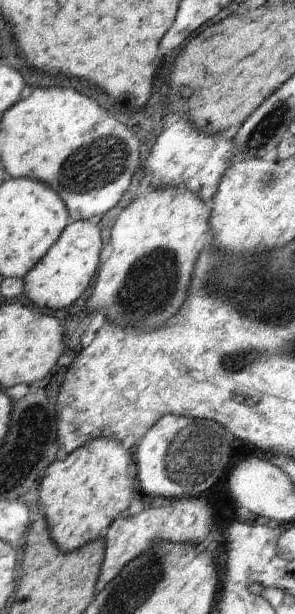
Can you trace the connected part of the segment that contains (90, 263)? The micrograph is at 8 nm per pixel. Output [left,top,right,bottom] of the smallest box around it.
[23,220,102,309]

